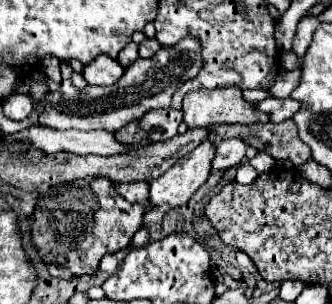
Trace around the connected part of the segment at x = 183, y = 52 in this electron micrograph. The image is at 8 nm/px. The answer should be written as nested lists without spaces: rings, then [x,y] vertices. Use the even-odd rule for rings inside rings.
[[[186,36],[174,44],[174,48],[160,48],[152,58],[138,58],[124,76],[112,86],[86,86],[84,92],[72,86],[70,78],[62,80],[60,92],[48,92],[44,104],[36,112],[38,122],[56,130],[106,130],[116,132],[122,126],[142,118],[148,110],[168,108],[172,94],[178,90],[178,84],[194,80],[202,70],[204,60],[200,58],[202,40]]]

